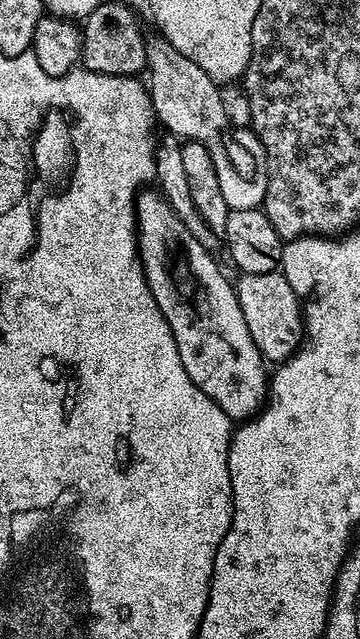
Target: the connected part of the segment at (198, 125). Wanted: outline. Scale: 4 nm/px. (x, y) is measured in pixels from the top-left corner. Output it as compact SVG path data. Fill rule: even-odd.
M160 34L150 35L146 39L145 61L150 75L147 91L156 123L160 127L162 124L168 135L205 147L207 154L211 154L211 162L215 162L219 187L231 210L261 208L269 185L269 158L252 127L235 126L227 118L217 81L191 58L179 54L179 50L175 50L175 46L171 46L171 42Z

